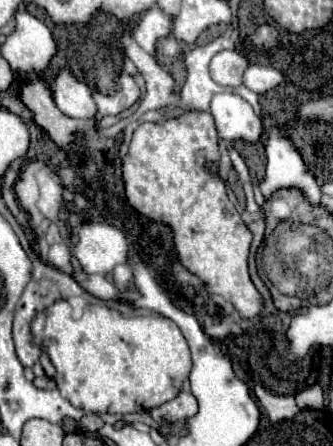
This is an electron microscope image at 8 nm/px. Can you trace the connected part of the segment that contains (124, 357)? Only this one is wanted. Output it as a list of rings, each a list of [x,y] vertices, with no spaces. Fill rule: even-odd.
[[[57,301],[45,311],[37,313],[31,323],[33,343],[45,349],[55,365],[55,383],[61,395],[77,409],[85,413],[139,413],[151,411],[171,399],[175,399],[183,387],[183,381],[191,371],[191,353],[181,329],[167,317],[125,317],[115,309],[103,305],[87,305],[79,319],[73,319],[71,305]]]

